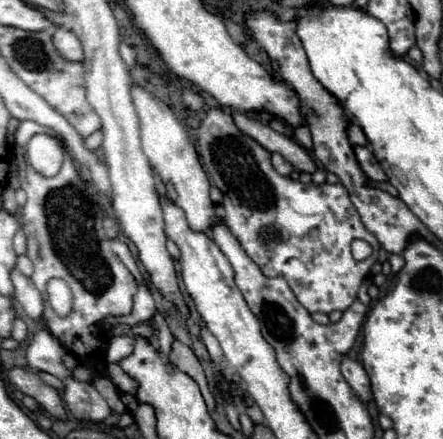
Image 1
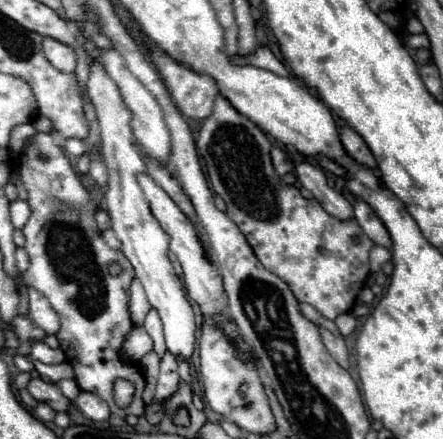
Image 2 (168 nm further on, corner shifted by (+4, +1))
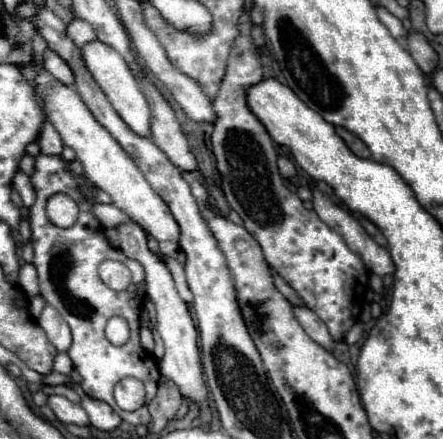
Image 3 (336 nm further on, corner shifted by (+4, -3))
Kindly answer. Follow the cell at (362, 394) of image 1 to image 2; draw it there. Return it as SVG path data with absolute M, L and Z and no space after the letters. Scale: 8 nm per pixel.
M319 326L319 332L321 332L325 348L335 358L335 362L339 362L339 366L343 366L343 368L349 368L349 354L347 354L347 346L345 346L343 338L333 336L327 328L321 328L321 326Z

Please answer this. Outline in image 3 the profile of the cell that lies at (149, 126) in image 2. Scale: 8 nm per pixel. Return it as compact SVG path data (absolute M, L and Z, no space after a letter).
M95 40L95 42L89 42L83 46L83 58L85 58L85 64L89 68L89 72L93 74L95 82L99 84L99 88L105 92L105 96L109 98L111 106L115 108L115 112L123 118L123 122L139 136L151 136L151 108L135 80L135 76L131 74L127 62L123 62L123 56L115 50L111 50L111 46Z

